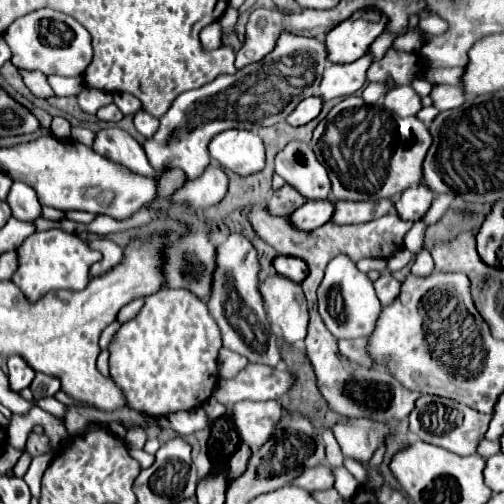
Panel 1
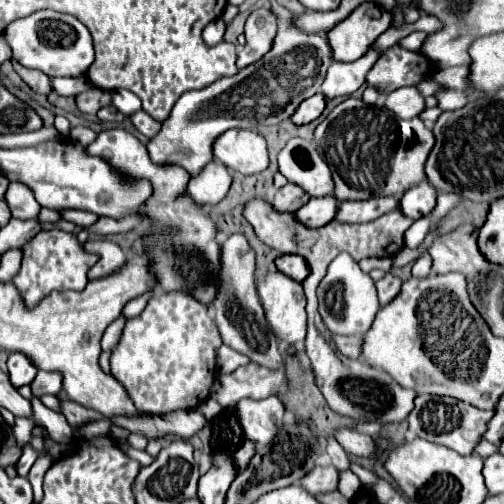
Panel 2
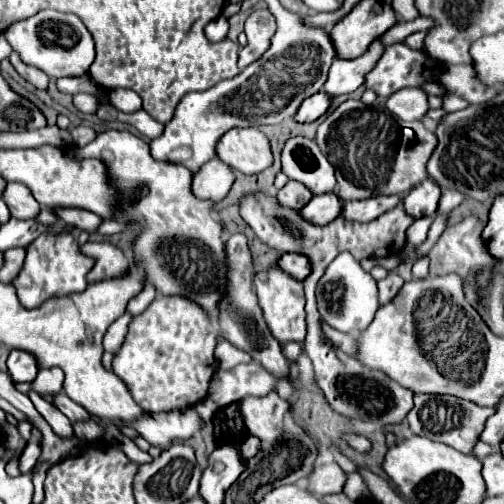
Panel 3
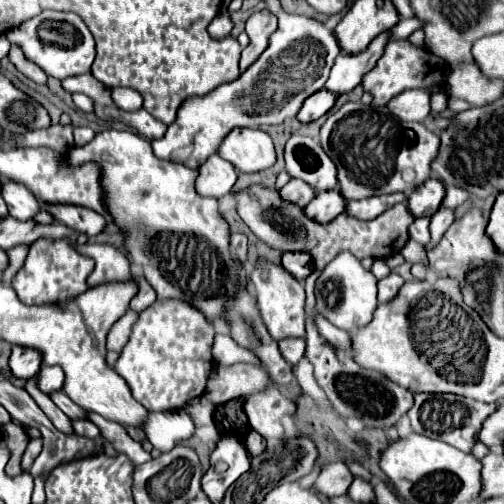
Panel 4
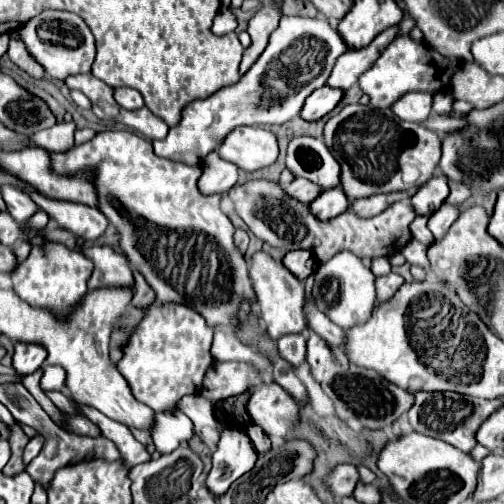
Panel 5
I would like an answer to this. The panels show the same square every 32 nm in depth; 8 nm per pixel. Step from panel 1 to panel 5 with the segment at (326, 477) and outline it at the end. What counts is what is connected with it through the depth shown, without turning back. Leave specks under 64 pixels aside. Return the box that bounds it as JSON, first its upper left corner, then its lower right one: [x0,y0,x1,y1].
[326,464,360,496]

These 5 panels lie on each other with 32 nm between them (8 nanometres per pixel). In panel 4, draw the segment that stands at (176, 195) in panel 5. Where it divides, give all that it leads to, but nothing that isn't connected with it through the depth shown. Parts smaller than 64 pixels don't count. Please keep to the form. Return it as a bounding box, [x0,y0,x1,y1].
[62,130,248,322]

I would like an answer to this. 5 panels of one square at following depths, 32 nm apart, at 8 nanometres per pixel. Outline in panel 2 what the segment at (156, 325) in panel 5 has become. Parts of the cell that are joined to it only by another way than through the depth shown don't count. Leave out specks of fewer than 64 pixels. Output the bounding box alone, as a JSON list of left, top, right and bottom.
[110,292,220,414]

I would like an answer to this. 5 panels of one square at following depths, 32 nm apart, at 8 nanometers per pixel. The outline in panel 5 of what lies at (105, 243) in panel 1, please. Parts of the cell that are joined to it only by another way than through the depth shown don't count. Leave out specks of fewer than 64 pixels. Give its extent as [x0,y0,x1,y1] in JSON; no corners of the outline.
[84,246,134,292]

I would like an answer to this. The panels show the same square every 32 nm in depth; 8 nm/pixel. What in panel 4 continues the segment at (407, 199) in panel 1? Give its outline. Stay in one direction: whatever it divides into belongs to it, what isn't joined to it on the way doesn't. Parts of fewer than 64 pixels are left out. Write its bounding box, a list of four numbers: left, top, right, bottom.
[408,178,444,216]

